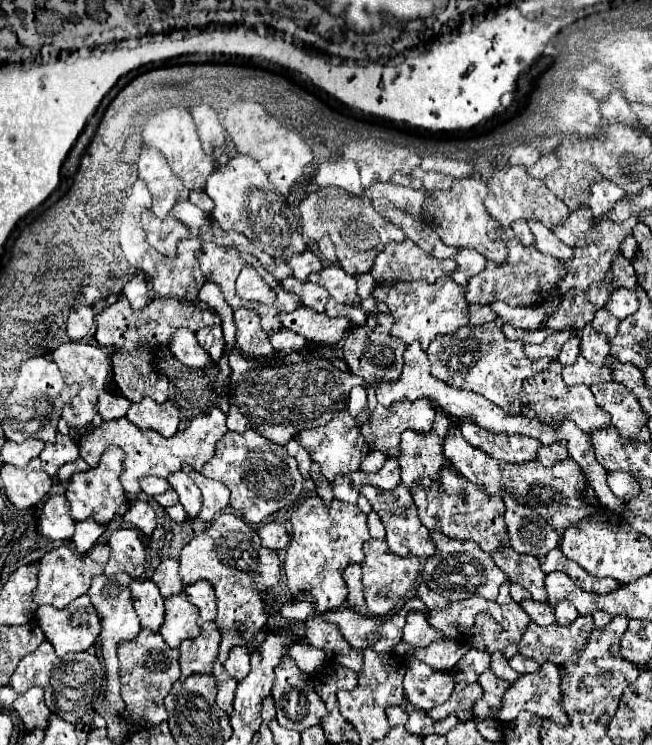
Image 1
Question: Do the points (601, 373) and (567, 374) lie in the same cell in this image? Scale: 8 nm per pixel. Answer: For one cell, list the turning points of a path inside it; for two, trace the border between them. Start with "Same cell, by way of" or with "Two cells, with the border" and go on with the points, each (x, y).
Same cell, by way of (583, 372)

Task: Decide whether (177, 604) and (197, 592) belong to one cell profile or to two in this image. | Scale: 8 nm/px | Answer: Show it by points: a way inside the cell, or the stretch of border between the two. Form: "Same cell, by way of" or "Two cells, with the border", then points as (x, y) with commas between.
Two cells, with the border (184, 592), (186, 592), (190, 603), (196, 605), (199, 609), (198, 623), (200, 626)

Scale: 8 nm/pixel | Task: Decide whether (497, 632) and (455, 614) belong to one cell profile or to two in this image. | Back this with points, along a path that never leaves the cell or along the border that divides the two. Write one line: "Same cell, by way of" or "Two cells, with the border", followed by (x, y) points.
Two cells, with the border (463, 636), (472, 628), (475, 618), (480, 613), (490, 614), (499, 622), (503, 619), (502, 608), (496, 601)

